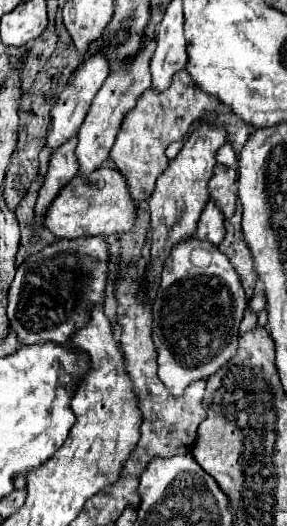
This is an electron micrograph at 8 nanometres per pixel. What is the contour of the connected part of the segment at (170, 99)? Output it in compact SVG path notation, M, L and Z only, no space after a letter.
M184 69L178 71L178 75L174 75L170 89L148 89L138 97L136 105L124 115L124 121L118 129L116 141L110 151L110 159L132 187L132 197L136 203L144 205L144 201L150 197L154 189L154 181L170 165L170 159L166 157L166 147L174 141L180 141L196 121L202 121L218 107L220 103L214 97L200 91Z

